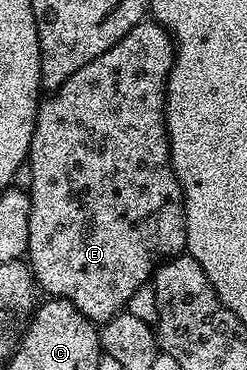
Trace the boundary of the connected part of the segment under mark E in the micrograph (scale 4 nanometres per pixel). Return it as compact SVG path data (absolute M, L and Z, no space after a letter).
M144 21L129 29L121 41L107 47L105 53L93 57L89 65L81 65L77 73L69 76L56 91L50 92L40 102L37 121L33 129L29 168L31 167L31 212L29 213L29 245L26 262L29 264L34 282L47 290L51 297L68 299L85 317L96 325L109 322L120 314L123 307L143 286L148 286L160 261L170 260L180 254L187 245L187 222L183 208L183 190L171 167L171 142L167 139L167 74L175 60L175 45L170 31L154 21Z

